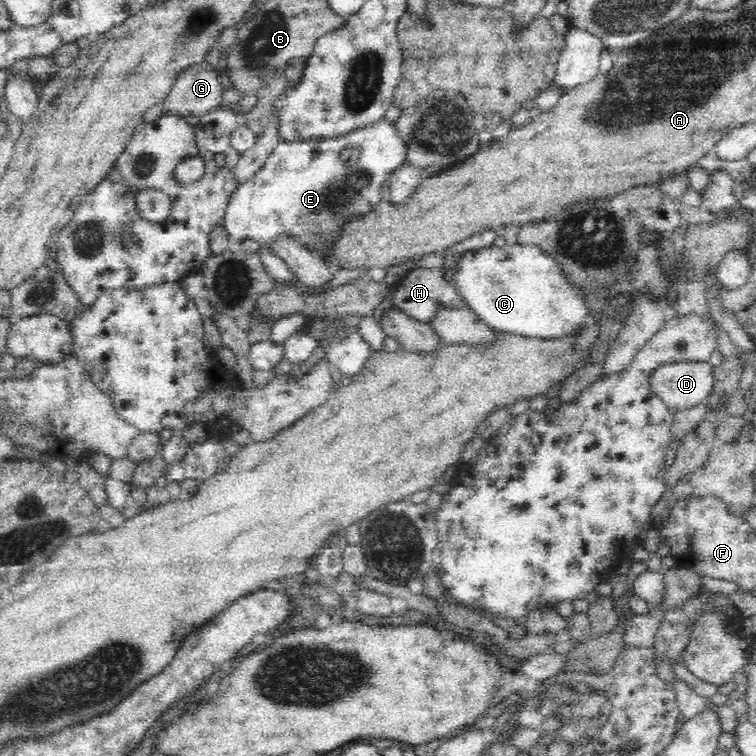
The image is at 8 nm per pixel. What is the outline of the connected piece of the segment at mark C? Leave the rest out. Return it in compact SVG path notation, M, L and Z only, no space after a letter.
M520 243L490 245L462 252L452 277L454 291L491 329L519 336L565 336L586 318L588 307L580 292L568 286L558 263L546 256L539 246Z

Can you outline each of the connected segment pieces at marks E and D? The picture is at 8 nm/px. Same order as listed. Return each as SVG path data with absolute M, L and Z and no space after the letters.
M386 119L333 139L309 140L297 143L279 142L271 152L268 160L262 165L262 168L259 168L258 172L250 176L250 178L240 185L236 192L232 194L223 218L223 225L226 231L228 231L228 238L234 240L234 242L238 242L238 244L241 244L244 240L255 240L262 246L267 246L268 242L270 242L278 232L282 232L283 230L283 232L291 232L296 238L303 240L308 247L317 251L317 254L319 254L319 249L326 244L324 240L332 238L330 234L336 234L336 232L342 228L342 224L346 224L346 220L350 220L350 216L354 216L354 214L364 214L364 212L368 212L374 204L381 202L381 193L385 182L398 167L401 167L407 162L408 153L409 144L406 144L406 141L400 136L400 131L398 131L396 124L388 122Z
M709 361L667 364L653 374L652 388L667 405L684 410L708 401L717 383L714 371L715 366Z

